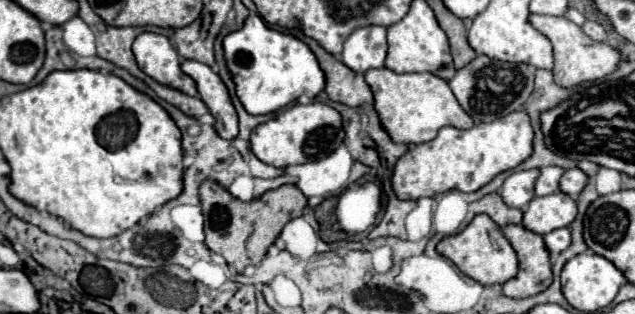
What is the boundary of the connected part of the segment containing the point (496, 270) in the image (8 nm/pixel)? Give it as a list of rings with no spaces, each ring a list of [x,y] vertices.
[[[478,214],[462,232],[442,238],[436,246],[436,252],[450,258],[466,276],[482,282],[482,286],[504,284],[518,272],[518,258],[514,254],[514,248],[504,238],[502,230],[494,224],[494,220],[486,218],[486,214]]]

